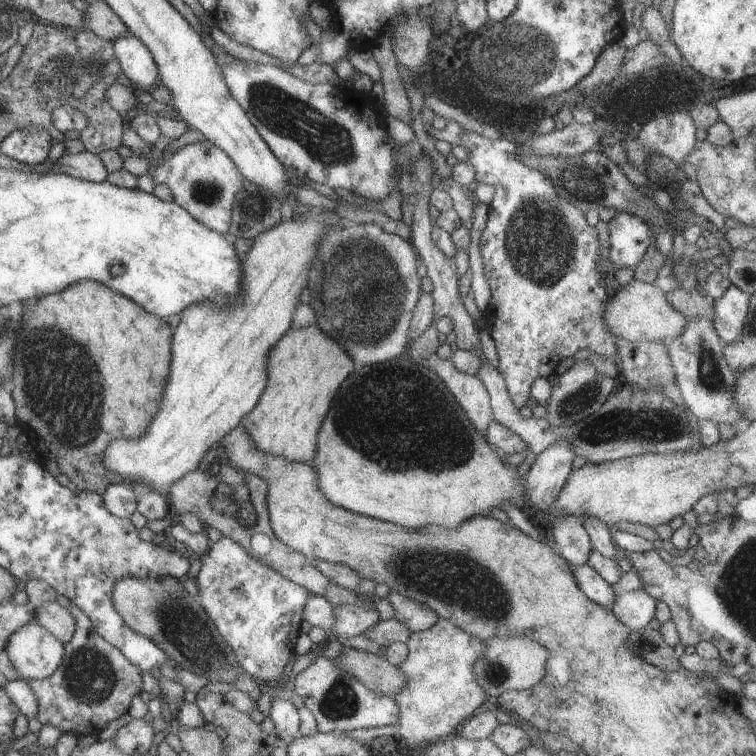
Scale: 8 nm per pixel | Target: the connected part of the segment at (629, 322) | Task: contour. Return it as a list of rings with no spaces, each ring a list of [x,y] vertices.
[[[635,278],[620,286],[616,293],[603,304],[603,323],[606,330],[616,338],[620,337],[628,342],[669,343],[683,331],[687,318],[668,304],[665,294],[661,288],[645,279]]]

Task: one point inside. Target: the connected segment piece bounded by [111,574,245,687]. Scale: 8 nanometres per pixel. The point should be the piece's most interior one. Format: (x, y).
(159, 609)

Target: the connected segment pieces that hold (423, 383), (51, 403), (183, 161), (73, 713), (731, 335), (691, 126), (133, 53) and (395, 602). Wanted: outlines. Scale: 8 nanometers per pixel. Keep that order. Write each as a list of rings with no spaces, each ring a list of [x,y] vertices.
[[[402,354],[390,359],[390,362],[364,366],[364,368],[352,372],[342,382],[336,396],[332,399],[328,412],[325,414],[320,430],[317,432],[316,454],[310,462],[310,466],[316,471],[316,486],[320,489],[320,492],[323,492],[324,498],[340,508],[344,507],[346,510],[361,515],[402,524],[406,528],[438,524],[451,529],[459,525],[463,520],[468,520],[473,516],[490,515],[492,508],[498,507],[501,509],[500,503],[503,500],[512,501],[516,507],[525,513],[527,508],[525,485],[520,483],[517,470],[502,463],[501,458],[494,454],[493,450],[492,445],[474,428],[466,413],[459,407],[445,382],[432,369],[424,365],[415,365],[407,354]]]
[[[81,280],[59,293],[22,304],[23,328],[13,352],[10,380],[18,425],[43,462],[54,460],[78,490],[104,495],[110,484],[124,484],[123,476],[103,463],[104,451],[116,438],[142,438],[156,416],[169,381],[173,329],[165,319],[144,310],[127,296],[91,280]]]
[[[208,140],[184,144],[164,163],[150,167],[148,173],[153,176],[156,184],[167,184],[174,194],[175,202],[200,224],[220,234],[229,235],[231,210],[246,178],[227,152]]]
[[[70,602],[69,611],[75,618],[77,625],[72,638],[64,645],[63,662],[52,674],[44,680],[26,681],[37,694],[38,720],[44,725],[56,726],[63,733],[72,734],[78,738],[97,734],[102,736],[103,731],[112,725],[113,720],[122,718],[124,712],[130,710],[130,702],[136,694],[142,692],[142,673],[139,666],[132,664],[116,646],[102,638],[92,628],[88,616]]]
[[[730,284],[722,297],[714,300],[713,307],[713,323],[720,338],[728,345],[740,341],[749,311],[749,295]]]
[[[678,111],[666,116],[656,117],[642,128],[642,132],[634,140],[624,144],[626,156],[638,169],[649,155],[660,153],[664,157],[672,159],[679,168],[681,162],[688,156],[689,152],[692,152],[697,143],[696,129],[696,123],[688,111]]]
[[[126,33],[113,41],[113,49],[127,78],[135,88],[148,90],[156,86],[159,70],[148,47],[133,33]]]
[[[396,590],[390,591],[386,600],[392,605],[393,618],[398,622],[402,621],[404,626],[412,633],[428,630],[440,619],[433,610],[402,596]]]

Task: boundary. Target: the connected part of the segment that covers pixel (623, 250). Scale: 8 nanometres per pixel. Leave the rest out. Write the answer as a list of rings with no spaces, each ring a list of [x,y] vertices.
[[[626,211],[617,212],[608,221],[610,252],[614,269],[635,269],[651,243],[654,228],[640,217]]]

